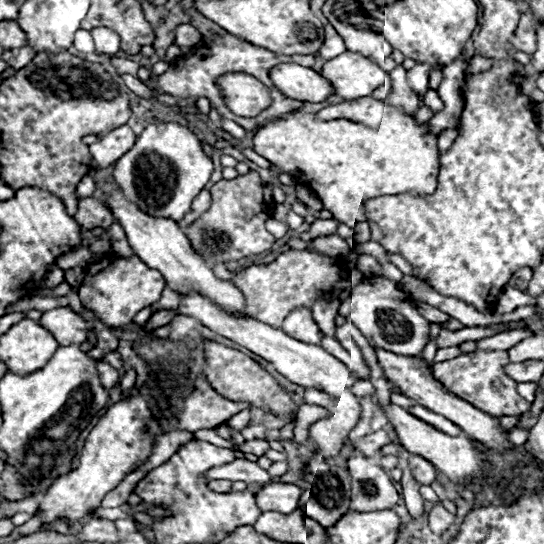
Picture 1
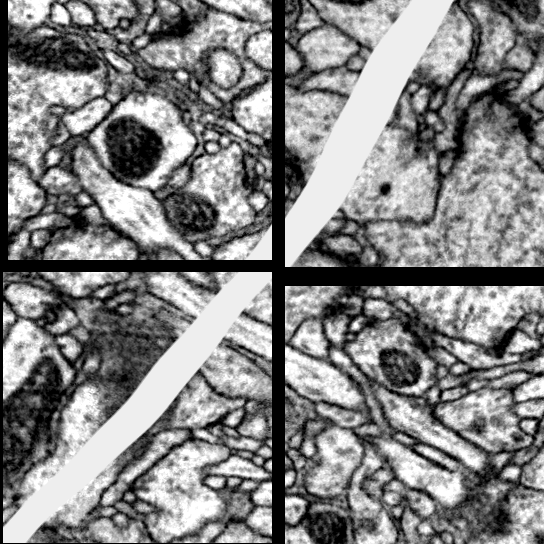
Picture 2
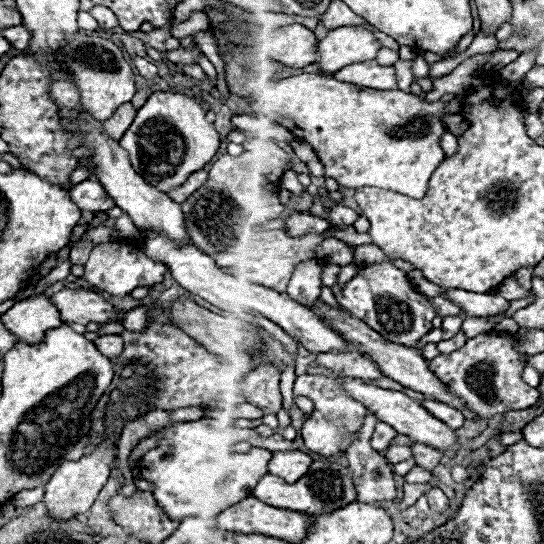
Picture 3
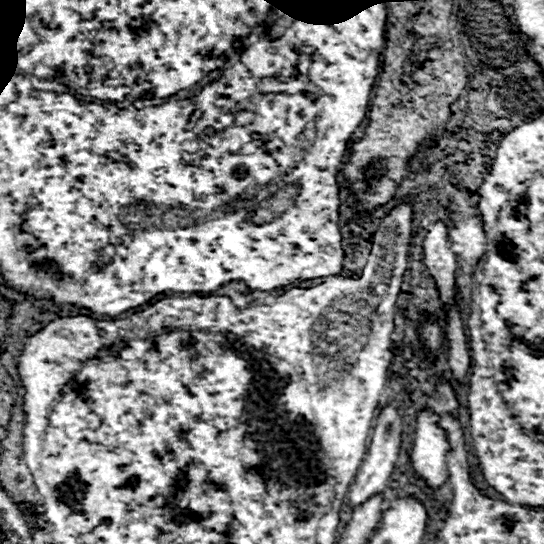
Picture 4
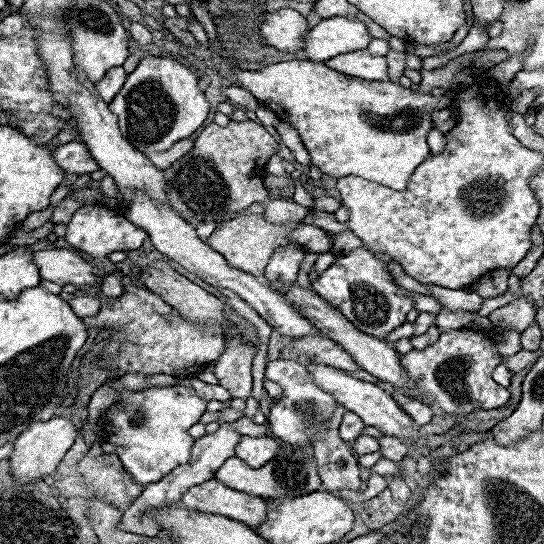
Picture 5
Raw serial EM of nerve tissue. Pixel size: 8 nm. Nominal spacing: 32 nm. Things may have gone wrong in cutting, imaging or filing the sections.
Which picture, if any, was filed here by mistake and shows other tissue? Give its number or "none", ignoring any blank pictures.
4

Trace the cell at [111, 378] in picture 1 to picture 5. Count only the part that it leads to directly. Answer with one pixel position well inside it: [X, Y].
[83, 305]

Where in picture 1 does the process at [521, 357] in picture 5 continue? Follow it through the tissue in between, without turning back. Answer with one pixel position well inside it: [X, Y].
[523, 373]

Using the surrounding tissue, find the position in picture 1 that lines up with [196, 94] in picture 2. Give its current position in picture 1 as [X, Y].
[215, 119]

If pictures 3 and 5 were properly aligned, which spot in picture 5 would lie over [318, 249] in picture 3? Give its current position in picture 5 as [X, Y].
[297, 235]

